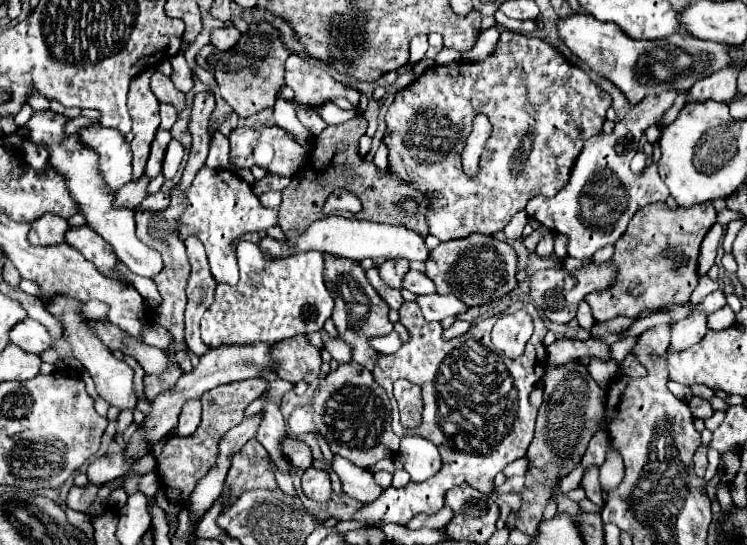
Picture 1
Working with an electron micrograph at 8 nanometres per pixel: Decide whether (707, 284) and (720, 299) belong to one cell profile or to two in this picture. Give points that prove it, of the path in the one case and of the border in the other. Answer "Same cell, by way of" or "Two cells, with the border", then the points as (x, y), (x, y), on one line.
Two cells, with the border (689, 302), (691, 304), (699, 304), (705, 299), (705, 297), (707, 297), (707, 295), (717, 291), (718, 288)

